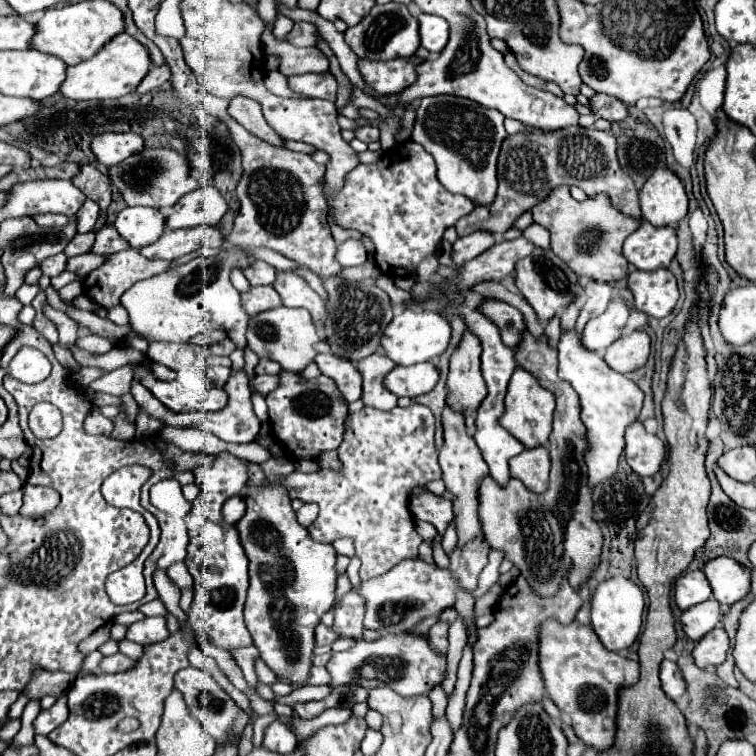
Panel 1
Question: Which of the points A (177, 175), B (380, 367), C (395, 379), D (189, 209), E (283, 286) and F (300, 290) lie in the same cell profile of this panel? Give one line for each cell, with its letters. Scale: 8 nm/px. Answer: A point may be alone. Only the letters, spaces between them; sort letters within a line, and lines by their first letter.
A
B
C
D
E F

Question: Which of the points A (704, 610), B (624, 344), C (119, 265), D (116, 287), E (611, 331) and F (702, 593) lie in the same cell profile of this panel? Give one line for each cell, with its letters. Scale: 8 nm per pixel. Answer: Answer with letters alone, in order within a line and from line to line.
A
B
C D
E
F

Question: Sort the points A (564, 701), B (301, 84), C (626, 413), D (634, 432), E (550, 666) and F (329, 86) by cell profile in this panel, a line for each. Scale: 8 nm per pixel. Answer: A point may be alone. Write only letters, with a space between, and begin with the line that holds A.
A E
B F
C
D

